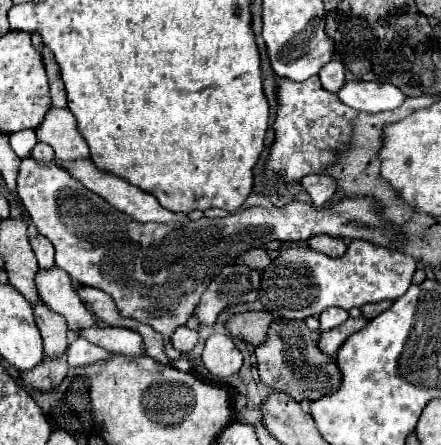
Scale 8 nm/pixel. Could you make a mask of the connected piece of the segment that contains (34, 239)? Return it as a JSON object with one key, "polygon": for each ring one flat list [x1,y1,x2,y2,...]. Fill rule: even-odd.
{"polygon":[[28,221,28,237,30,237,30,243,34,247,34,253,36,253,40,269,52,269,54,267,54,249,52,249,52,243,44,235,38,233,36,225,32,225,32,221]]}

